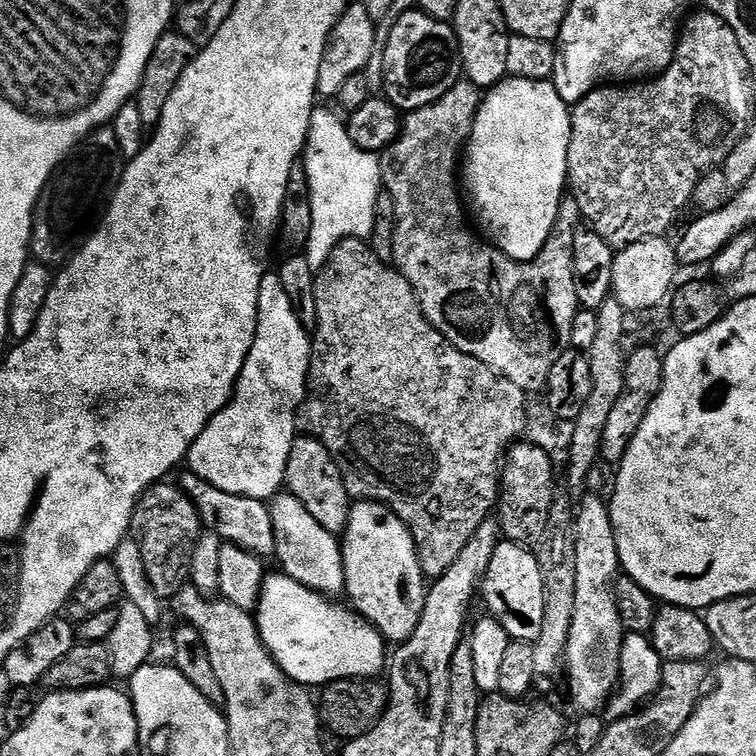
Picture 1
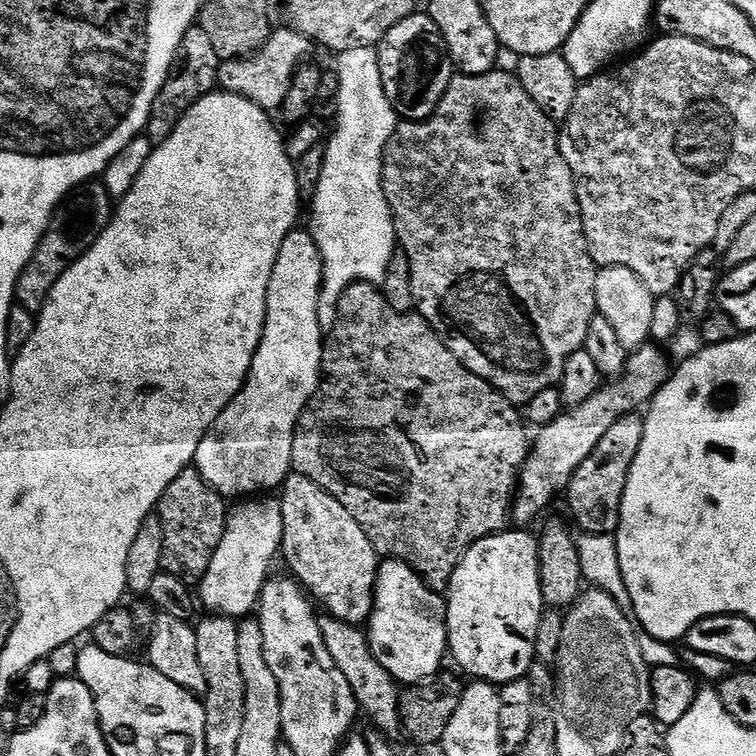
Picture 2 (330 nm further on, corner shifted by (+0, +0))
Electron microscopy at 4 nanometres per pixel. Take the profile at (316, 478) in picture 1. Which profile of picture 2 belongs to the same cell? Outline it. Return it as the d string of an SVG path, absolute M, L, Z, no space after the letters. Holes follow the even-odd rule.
M289 474L284 479L282 491L278 496L282 510L282 558L301 588L317 605L325 608L327 615L333 620L341 620L357 626L367 625L376 598L376 570L378 553L376 547L366 538L362 526L354 522L350 510L338 502L322 486L310 482L310 478Z

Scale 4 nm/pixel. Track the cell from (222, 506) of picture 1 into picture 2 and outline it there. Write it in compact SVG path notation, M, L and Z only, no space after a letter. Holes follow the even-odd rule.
M324 618L320 620L322 638L326 642L326 650L330 650L330 658L334 658L334 666L346 674L346 682L350 682L350 690L356 699L356 707L373 724L375 731L385 738L396 738L401 735L400 726L400 694L398 681L389 674L386 666L374 658L372 647L368 645L367 635L357 625L347 624L341 620Z

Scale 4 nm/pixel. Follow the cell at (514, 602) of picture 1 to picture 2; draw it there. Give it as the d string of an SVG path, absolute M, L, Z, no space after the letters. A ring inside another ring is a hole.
M505 530L494 536L482 538L458 562L448 584L448 652L456 659L459 671L473 681L485 680L487 684L503 686L523 680L536 660L536 635L538 622L546 611L540 585L538 566L538 540L528 530Z

